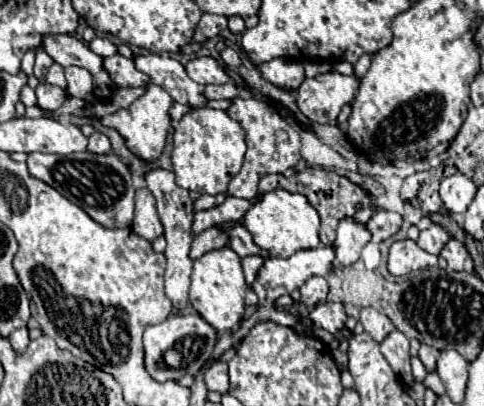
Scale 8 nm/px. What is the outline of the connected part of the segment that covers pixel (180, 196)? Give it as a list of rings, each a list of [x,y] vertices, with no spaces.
[[[155,168],[149,170],[145,174],[147,180],[147,188],[149,192],[155,196],[157,200],[157,210],[159,210],[159,218],[161,224],[165,228],[165,238],[167,238],[167,250],[165,250],[165,258],[167,258],[167,270],[165,270],[165,294],[167,298],[173,302],[173,306],[177,310],[181,310],[189,300],[189,276],[193,270],[193,260],[189,258],[189,250],[191,250],[191,242],[193,242],[193,232],[191,232],[191,224],[193,224],[193,200],[189,198],[189,190],[179,188],[175,184],[175,176],[171,170],[163,170],[163,168]]]

